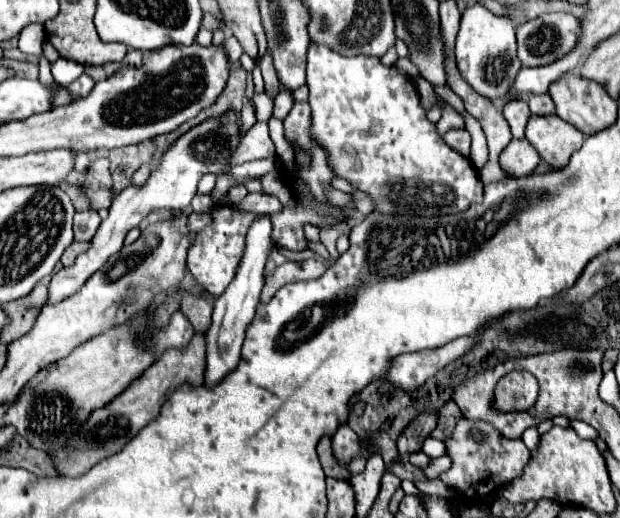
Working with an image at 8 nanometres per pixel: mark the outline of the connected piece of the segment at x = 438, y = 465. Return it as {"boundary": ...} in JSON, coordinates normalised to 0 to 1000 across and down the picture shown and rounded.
{"boundary":[[[710,880],[710,884],[697,888],[687,903],[681,903],[681,911],[684,911],[684,919],[687,919],[690,927],[700,927],[700,923],[706,923],[706,915],[710,915],[710,911],[723,907],[726,900],[729,900],[726,884],[723,884],[723,880]]]}

